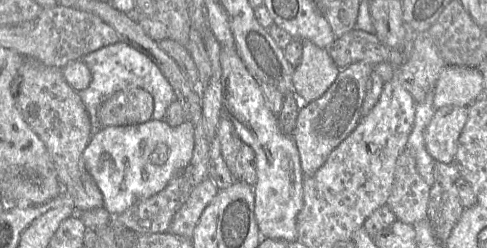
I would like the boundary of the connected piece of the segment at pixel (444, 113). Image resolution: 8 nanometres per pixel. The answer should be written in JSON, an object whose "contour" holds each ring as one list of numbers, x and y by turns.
{"contour":[[444,106,435,114,424,131,424,143,430,156,439,163,452,164,455,161,458,140,468,118,468,107]]}

